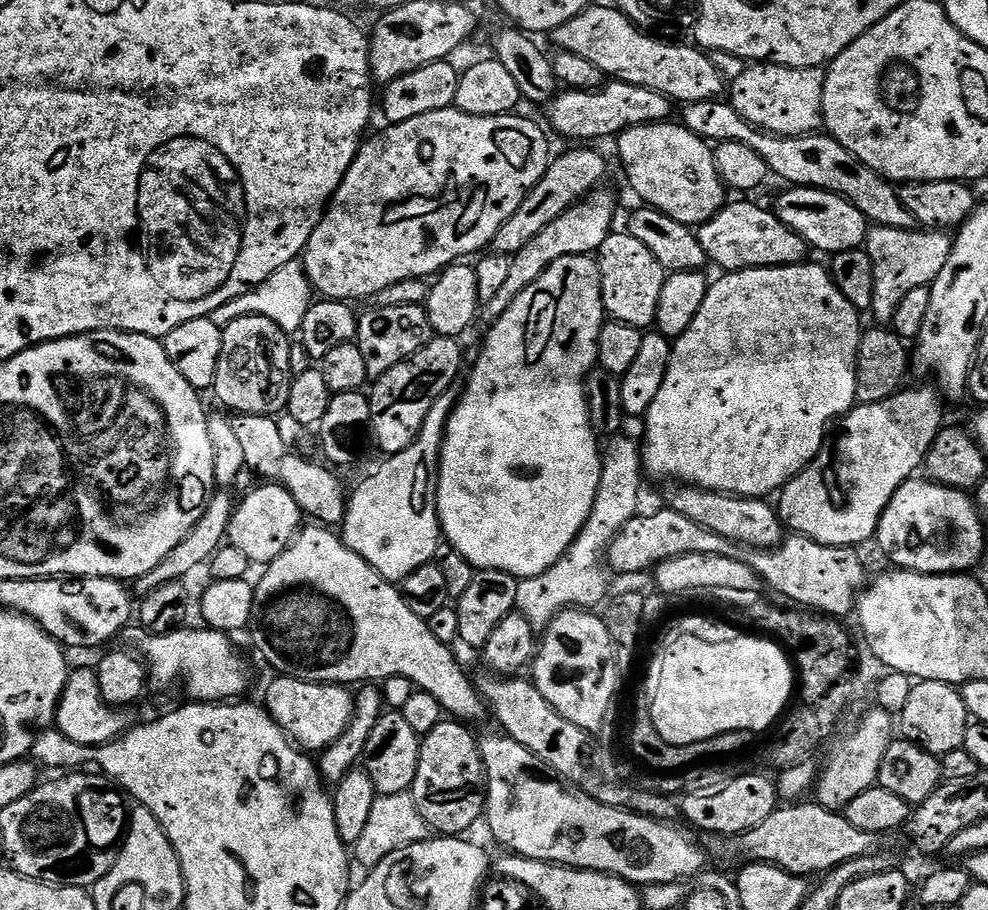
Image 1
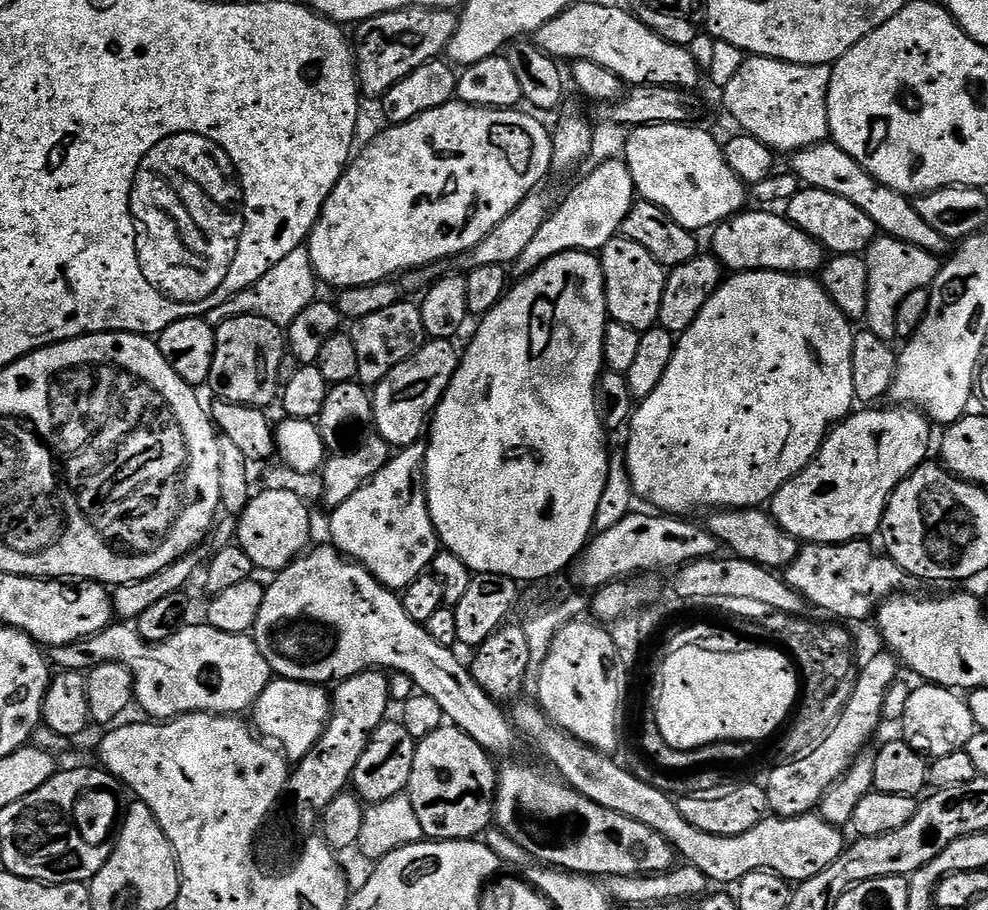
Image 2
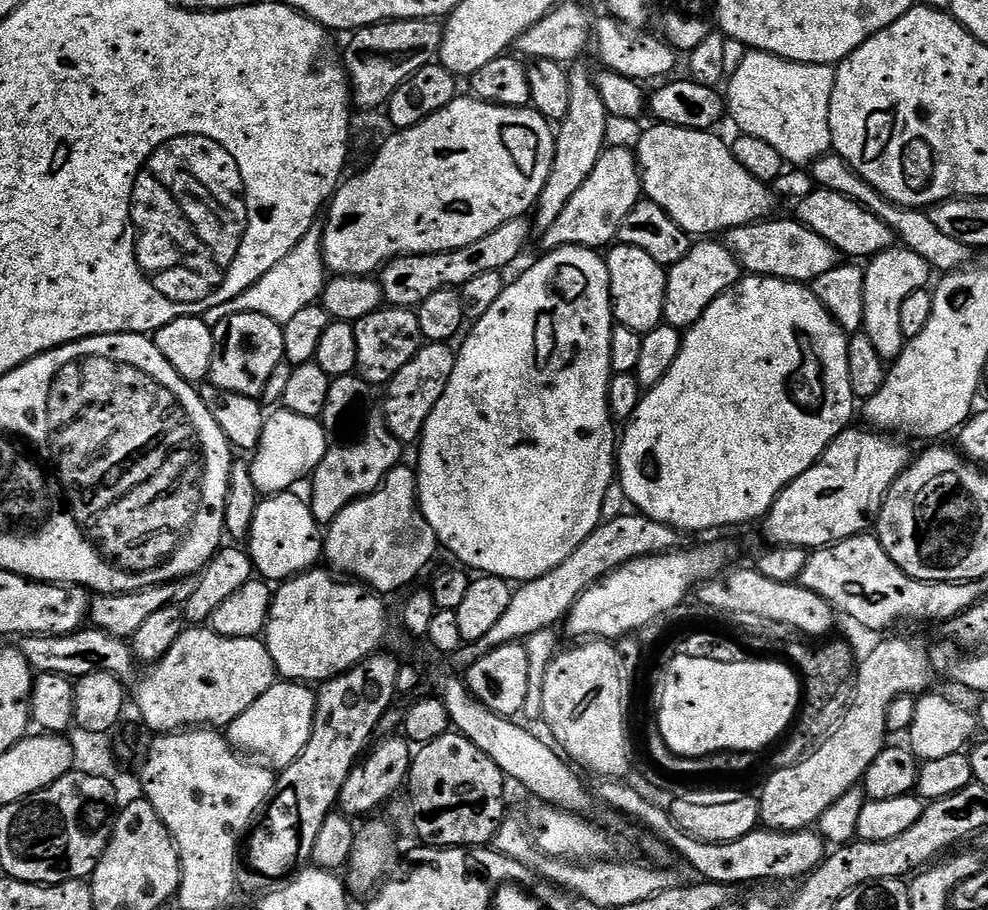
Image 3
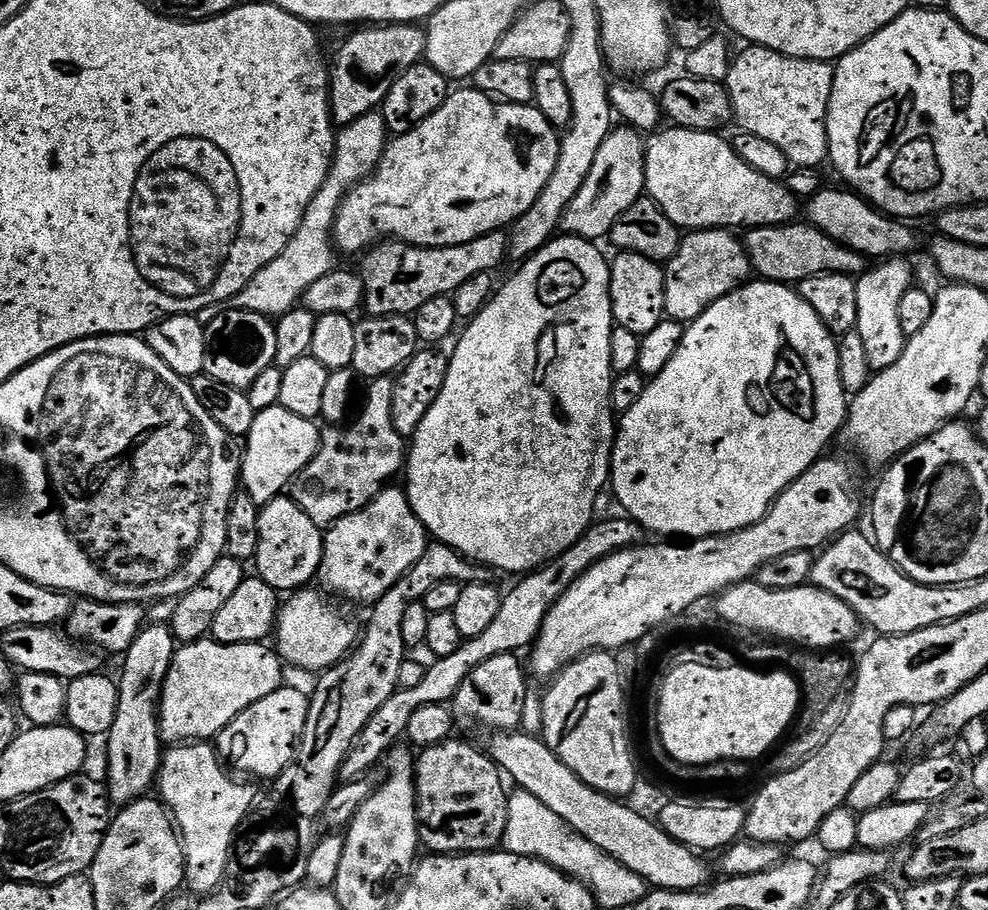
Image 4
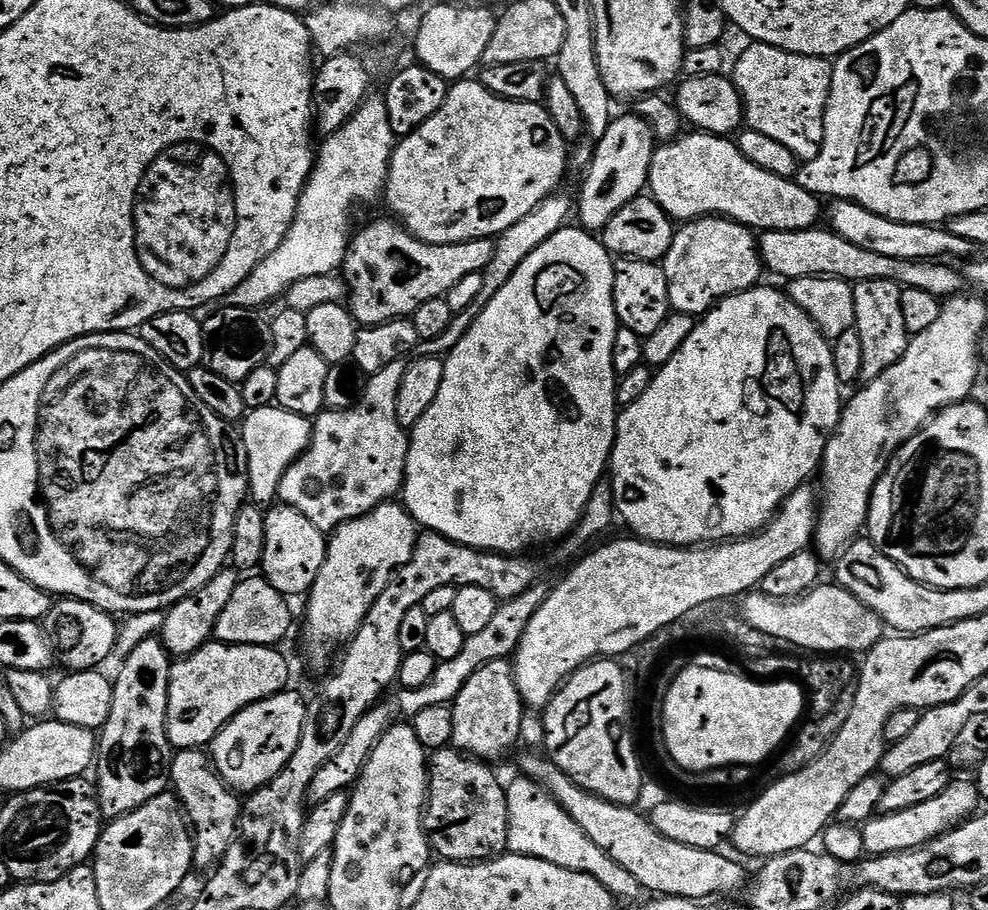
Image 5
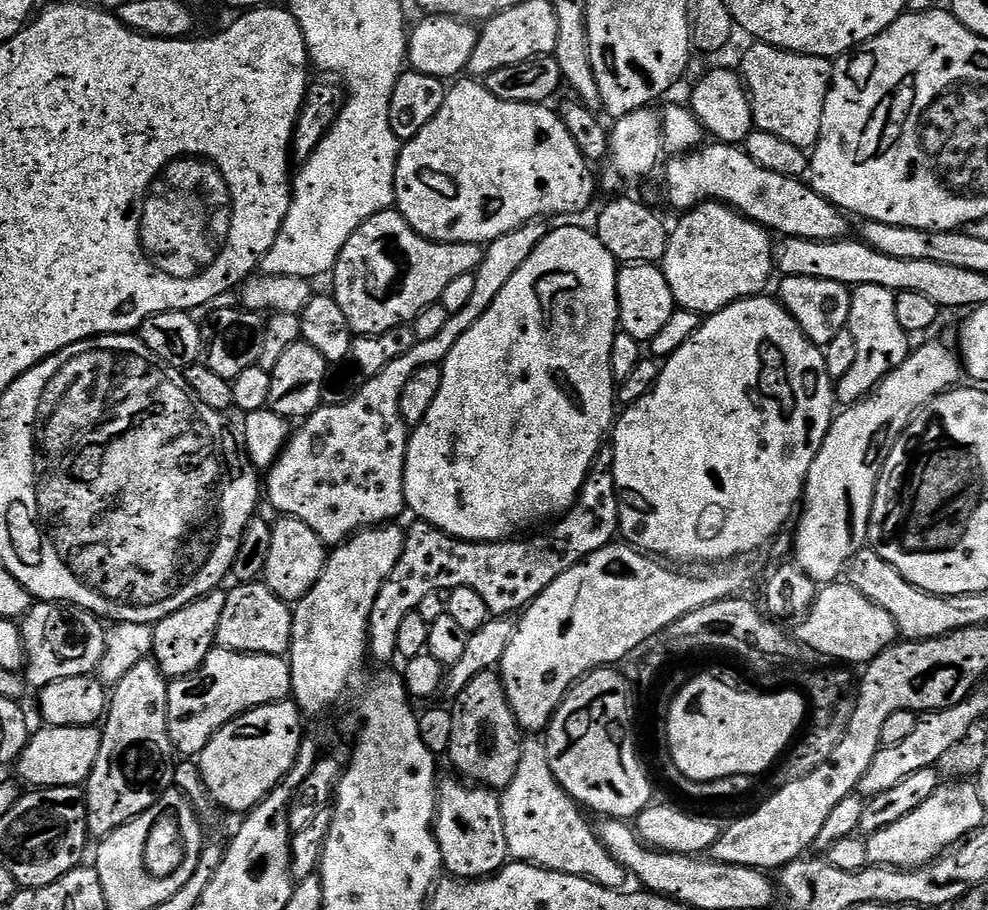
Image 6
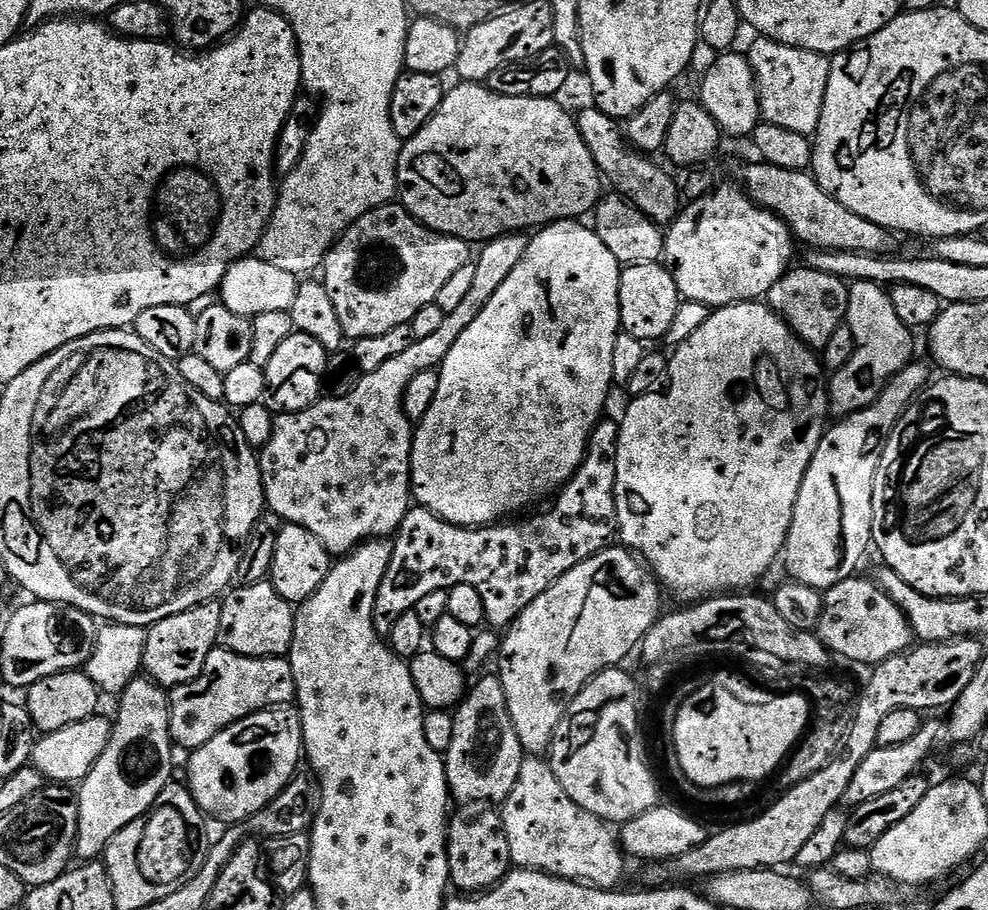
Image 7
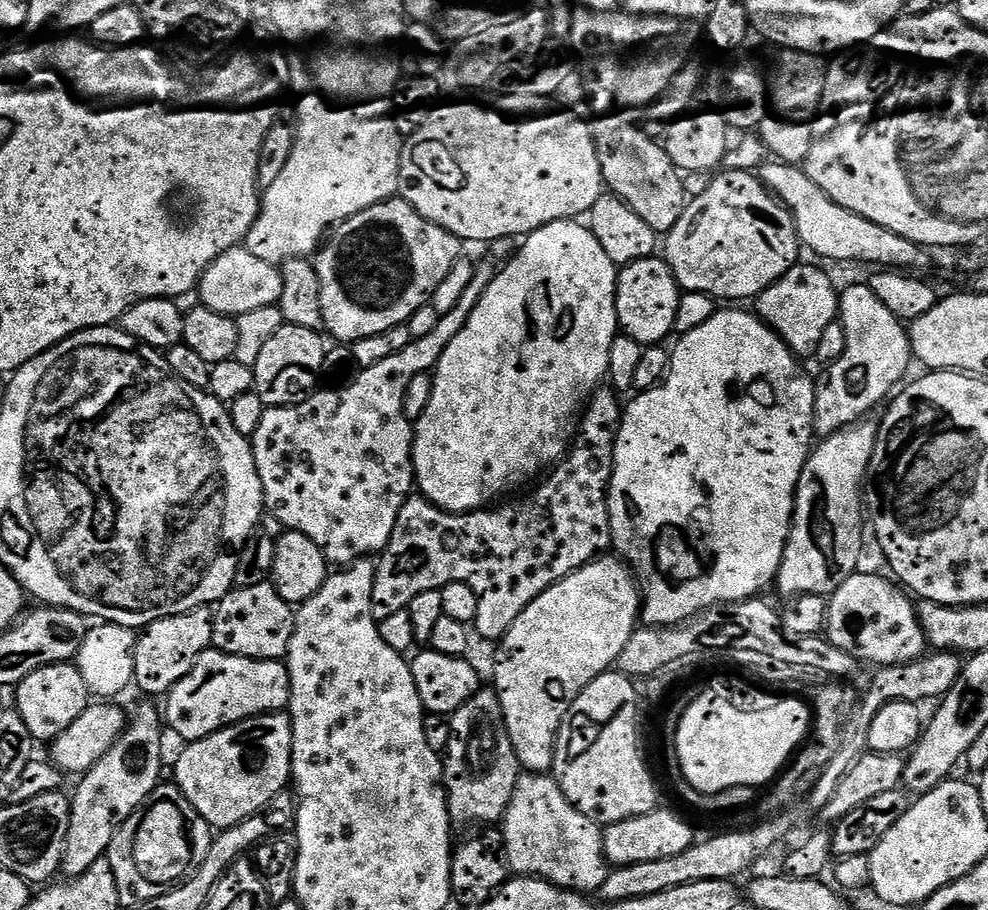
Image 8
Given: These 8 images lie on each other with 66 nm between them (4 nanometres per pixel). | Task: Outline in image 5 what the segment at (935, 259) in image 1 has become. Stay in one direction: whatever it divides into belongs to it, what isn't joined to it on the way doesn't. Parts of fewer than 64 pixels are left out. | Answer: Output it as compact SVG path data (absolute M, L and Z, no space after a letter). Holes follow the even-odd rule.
M875 280L874 282L862 282L854 287L854 310L856 311L856 333L862 338L862 374L860 380L867 382L878 378L894 362L902 358L908 349L910 334L906 330L906 321L902 319L902 289L899 284L889 280Z

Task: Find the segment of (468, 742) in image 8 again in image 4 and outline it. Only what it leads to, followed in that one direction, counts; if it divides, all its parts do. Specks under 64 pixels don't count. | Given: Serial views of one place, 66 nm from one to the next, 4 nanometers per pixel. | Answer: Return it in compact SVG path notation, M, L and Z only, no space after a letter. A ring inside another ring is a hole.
M498 654L498 658L482 662L482 666L478 666L478 670L474 670L474 674L470 674L466 682L462 682L454 701L455 711L461 721L477 720L488 728L494 728L497 733L520 728L522 708L530 687L525 665L524 668L520 665L520 659L516 654Z

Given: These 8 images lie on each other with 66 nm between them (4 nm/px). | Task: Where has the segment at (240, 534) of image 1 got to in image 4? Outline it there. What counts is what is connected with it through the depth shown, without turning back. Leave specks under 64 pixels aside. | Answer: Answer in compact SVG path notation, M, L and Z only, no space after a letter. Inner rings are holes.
M278 495L261 507L258 550L254 561L255 575L259 579L265 580L277 593L291 594L317 579L323 557L324 532L310 522L310 514L306 514L306 510L302 510L291 495Z

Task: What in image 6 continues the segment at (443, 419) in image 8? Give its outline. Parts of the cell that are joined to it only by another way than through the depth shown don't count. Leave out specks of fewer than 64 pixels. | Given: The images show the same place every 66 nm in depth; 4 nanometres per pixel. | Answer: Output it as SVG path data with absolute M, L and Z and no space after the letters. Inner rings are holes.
M555 228L522 262L518 274L502 286L502 294L494 298L490 310L458 338L454 350L445 358L442 365L442 390L434 398L426 418L411 429L408 437L408 461L404 471L404 502L407 511L416 515L417 521L432 524L446 534L456 536L459 540L507 540L517 535L516 528L528 528L539 520L551 521L559 518L571 508L588 472L596 463L614 428L618 416L618 381L610 370L610 346L618 331L620 307L616 301L616 273L618 261L608 253L606 246L596 237L595 231L584 228Z

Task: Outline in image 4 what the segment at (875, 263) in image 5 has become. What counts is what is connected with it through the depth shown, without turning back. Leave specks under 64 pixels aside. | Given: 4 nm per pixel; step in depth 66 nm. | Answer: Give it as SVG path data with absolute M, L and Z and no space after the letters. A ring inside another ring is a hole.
M807 222L754 228L743 237L742 243L755 275L761 280L772 280L776 284L796 286L806 278L826 274L842 274L856 278L866 268L866 257L834 242L834 238L830 238L822 230L813 228Z

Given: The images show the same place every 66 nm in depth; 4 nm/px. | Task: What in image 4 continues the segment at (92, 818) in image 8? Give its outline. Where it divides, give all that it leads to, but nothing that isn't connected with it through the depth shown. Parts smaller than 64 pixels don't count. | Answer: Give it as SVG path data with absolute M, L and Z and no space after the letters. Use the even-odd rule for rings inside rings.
M148 624L140 629L128 651L123 653L124 669L118 675L118 714L109 730L108 743L108 795L113 805L123 806L147 797L153 791L160 775L162 741L160 738L160 695L166 674L172 665L178 641L168 624Z

